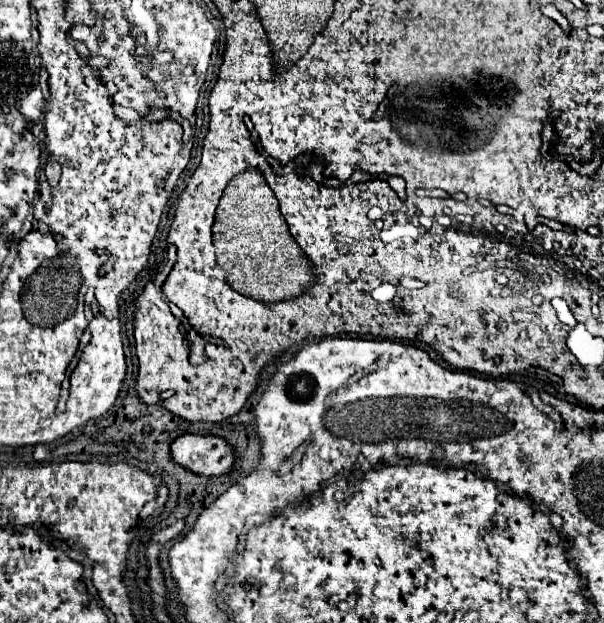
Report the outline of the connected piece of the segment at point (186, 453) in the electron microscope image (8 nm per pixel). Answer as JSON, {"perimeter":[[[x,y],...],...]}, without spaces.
{"perimeter":[[[184,434],[172,444],[172,458],[184,468],[204,476],[224,476],[236,464],[236,450],[220,436]]]}

